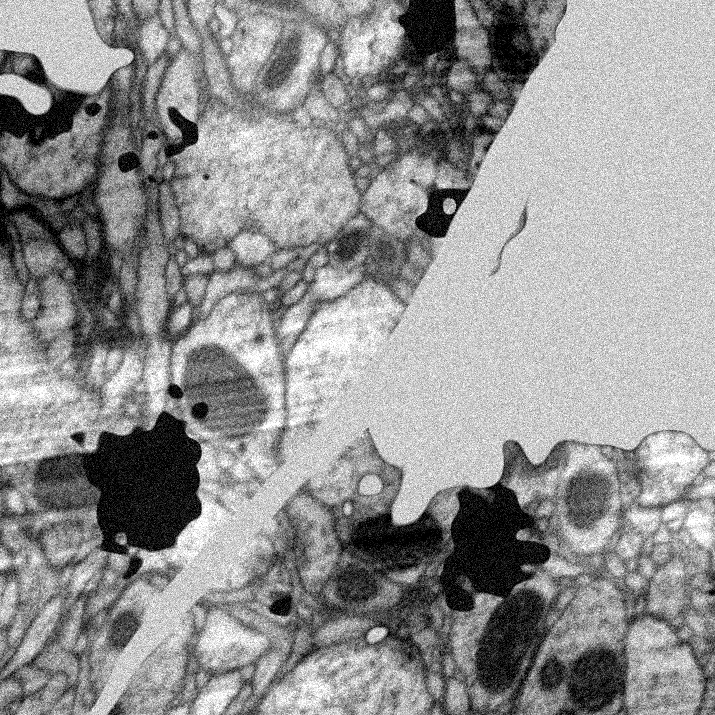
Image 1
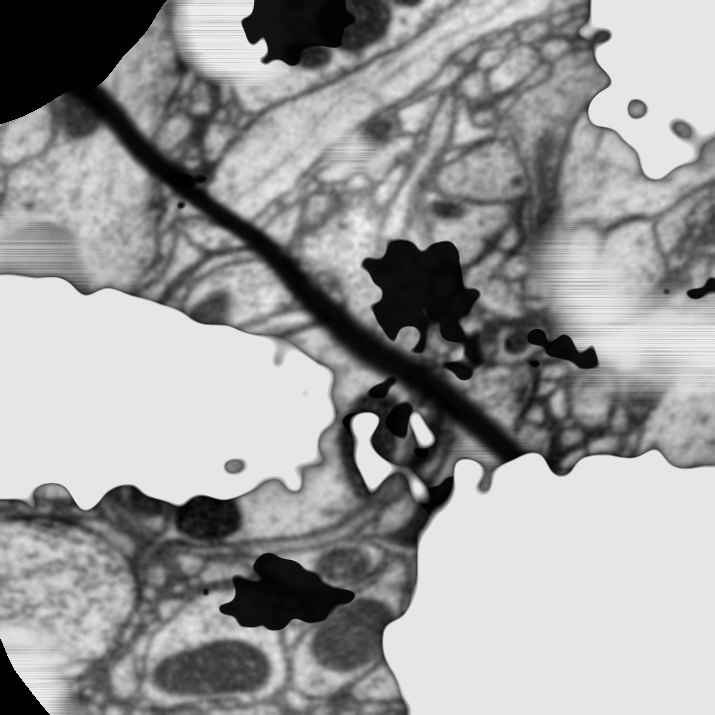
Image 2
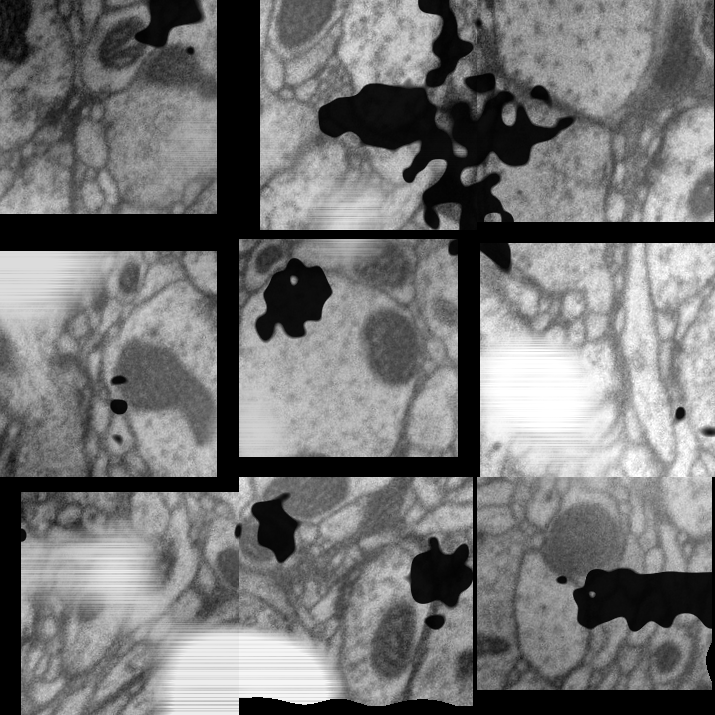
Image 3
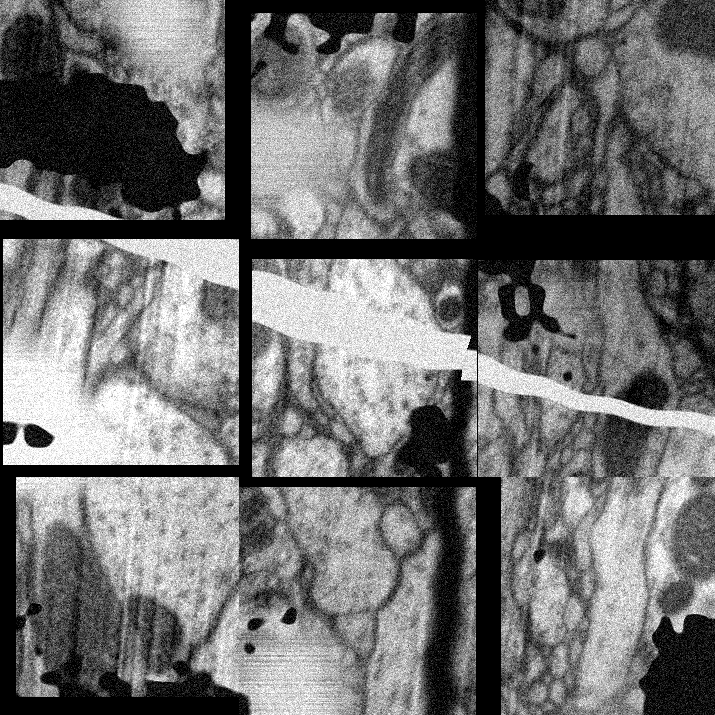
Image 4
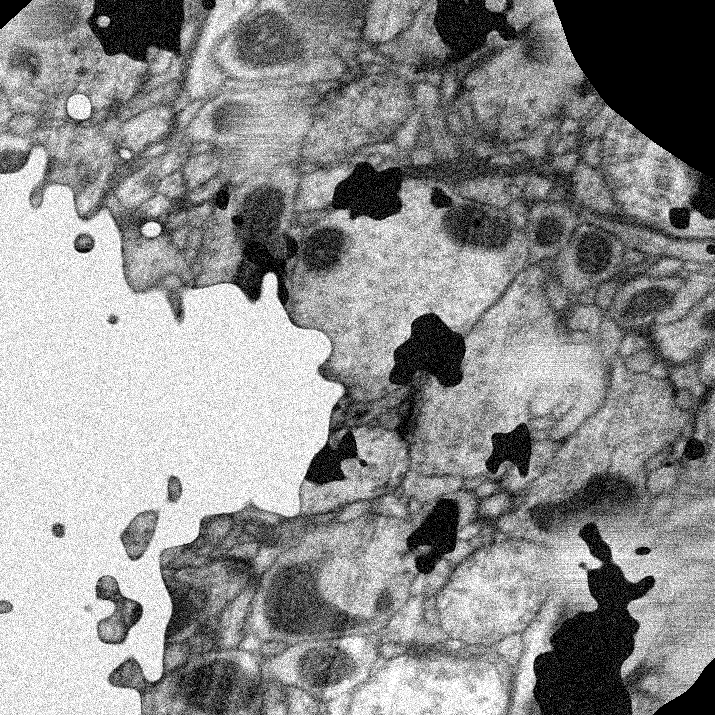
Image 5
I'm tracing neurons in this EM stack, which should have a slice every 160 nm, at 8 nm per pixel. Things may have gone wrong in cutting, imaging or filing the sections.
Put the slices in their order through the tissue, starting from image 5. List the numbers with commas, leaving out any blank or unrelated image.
5, 3, 1, 2, 4

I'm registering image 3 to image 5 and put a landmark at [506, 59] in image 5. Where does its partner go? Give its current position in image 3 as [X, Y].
[414, 628]

